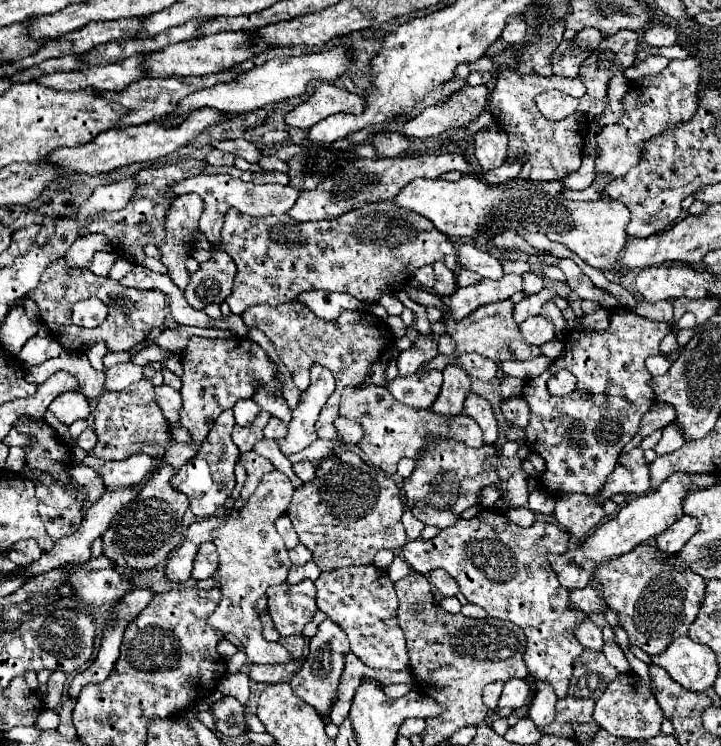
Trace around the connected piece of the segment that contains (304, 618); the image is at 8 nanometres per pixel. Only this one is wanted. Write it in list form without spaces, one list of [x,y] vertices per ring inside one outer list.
[[[305,579],[297,585],[281,583],[267,589],[269,615],[281,637],[301,635],[303,627],[311,621],[317,611],[315,605],[315,585]]]

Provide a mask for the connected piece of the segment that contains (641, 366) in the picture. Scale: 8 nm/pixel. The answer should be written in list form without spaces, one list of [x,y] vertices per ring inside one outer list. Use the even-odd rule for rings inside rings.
[[[617,309],[611,313],[611,327],[607,331],[575,331],[567,335],[563,355],[543,375],[525,383],[523,399],[533,413],[527,425],[527,447],[545,459],[539,489],[551,495],[595,495],[601,491],[617,465],[619,453],[637,435],[643,413],[655,403],[655,393],[647,385],[651,373],[645,367],[645,359],[659,353],[659,345],[667,333],[665,323],[651,323],[629,309]],[[561,369],[577,377],[577,387],[571,395],[551,397],[547,381]]]

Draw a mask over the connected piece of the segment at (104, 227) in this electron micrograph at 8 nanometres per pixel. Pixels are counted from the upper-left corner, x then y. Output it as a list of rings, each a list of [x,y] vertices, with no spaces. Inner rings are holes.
[[[139,173],[133,179],[135,179],[135,191],[127,207],[121,211],[99,213],[97,217],[89,219],[81,229],[81,235],[103,233],[107,235],[113,251],[119,257],[125,257],[135,265],[143,265],[143,259],[147,257],[143,247],[147,243],[161,245],[163,239],[143,239],[143,233],[139,233],[139,223],[143,223],[139,221],[139,217],[143,217],[143,203],[139,203]]]

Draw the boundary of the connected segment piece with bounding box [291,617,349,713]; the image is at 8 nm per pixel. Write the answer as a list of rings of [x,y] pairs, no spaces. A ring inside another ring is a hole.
[[[327,617],[319,625],[317,635],[311,637],[311,641],[309,641],[309,655],[307,655],[301,671],[295,673],[291,679],[291,687],[293,687],[295,695],[301,697],[305,703],[309,703],[319,713],[329,713],[331,699],[335,693],[335,685],[339,683],[341,671],[343,671],[343,661],[345,661],[347,653],[349,653],[347,635],[343,633],[343,629],[333,619]]]

